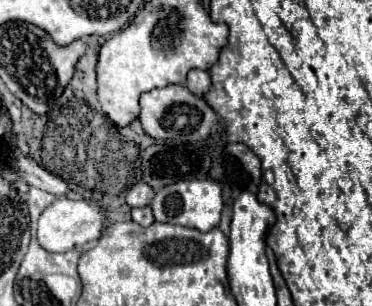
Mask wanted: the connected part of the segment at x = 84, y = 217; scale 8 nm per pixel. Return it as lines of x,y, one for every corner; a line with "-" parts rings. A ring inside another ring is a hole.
56,199
52,205
48,205
40,219
38,219
38,243
50,253
64,253
72,247
96,241
100,237
100,227
104,225
104,217
98,209
98,205
86,201
86,199

